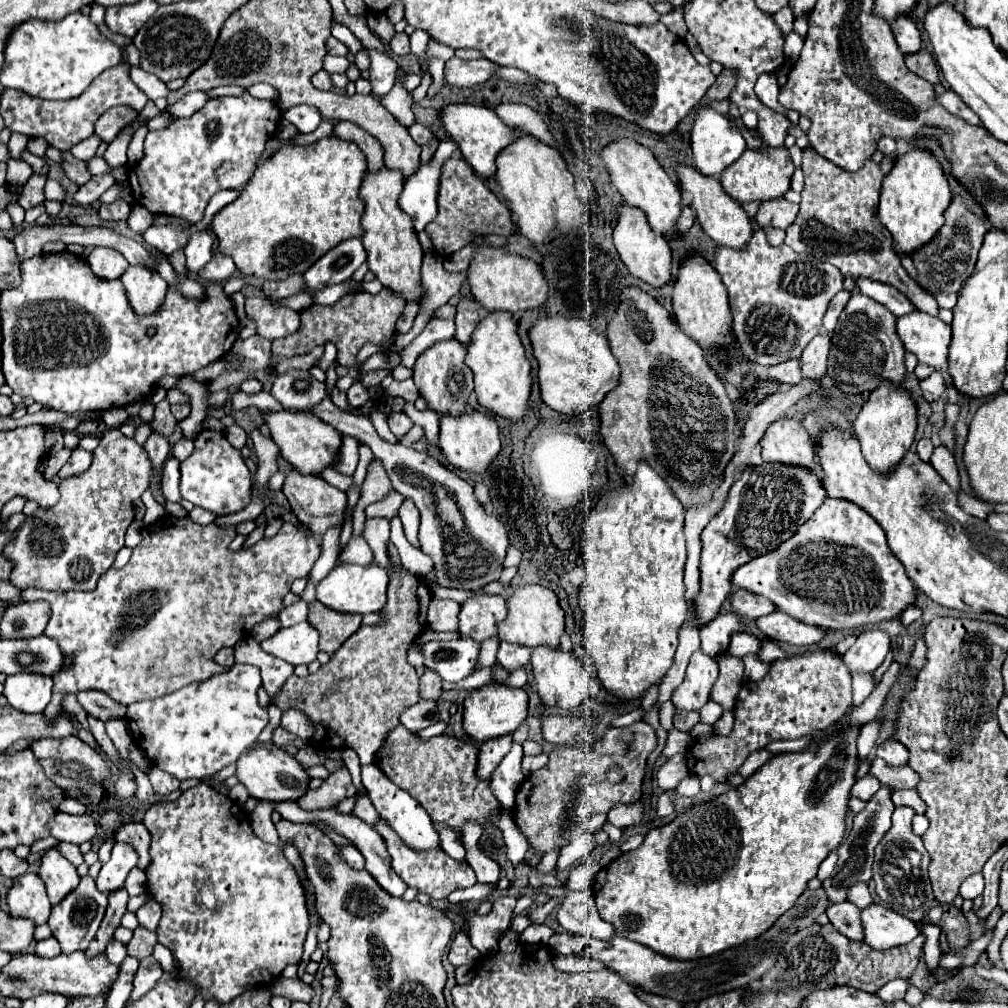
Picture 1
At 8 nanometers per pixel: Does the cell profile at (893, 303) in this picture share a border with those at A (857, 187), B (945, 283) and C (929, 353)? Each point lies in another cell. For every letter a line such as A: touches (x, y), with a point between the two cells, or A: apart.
A: touches (890, 285)
B: apart
C: touches (907, 313)

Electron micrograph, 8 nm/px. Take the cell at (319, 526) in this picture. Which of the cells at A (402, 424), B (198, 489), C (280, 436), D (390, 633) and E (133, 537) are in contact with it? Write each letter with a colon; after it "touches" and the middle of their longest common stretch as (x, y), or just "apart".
A: apart
B: apart
C: touches (306, 473)
D: apart
E: apart

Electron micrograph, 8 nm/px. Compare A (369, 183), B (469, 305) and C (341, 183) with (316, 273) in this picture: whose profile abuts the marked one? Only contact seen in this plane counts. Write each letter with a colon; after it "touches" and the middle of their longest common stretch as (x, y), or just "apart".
A: touches (364, 248)
B: apart
C: touches (328, 251)

